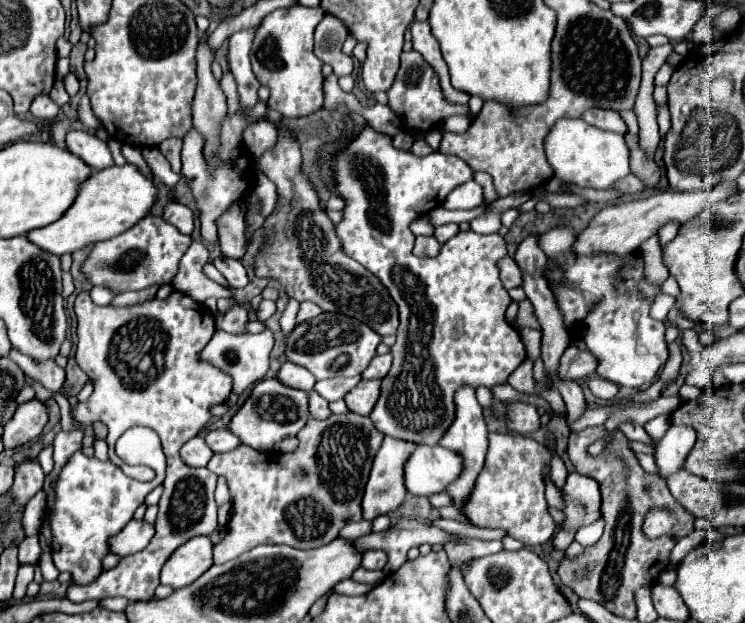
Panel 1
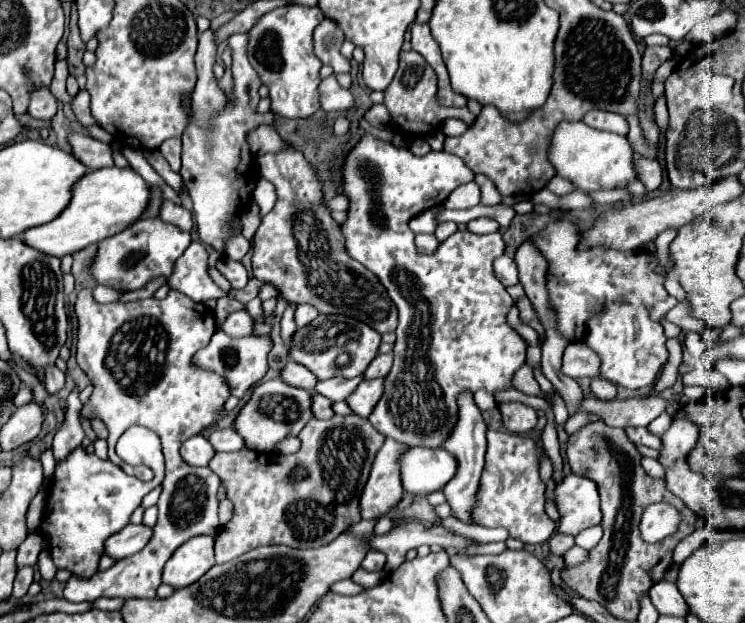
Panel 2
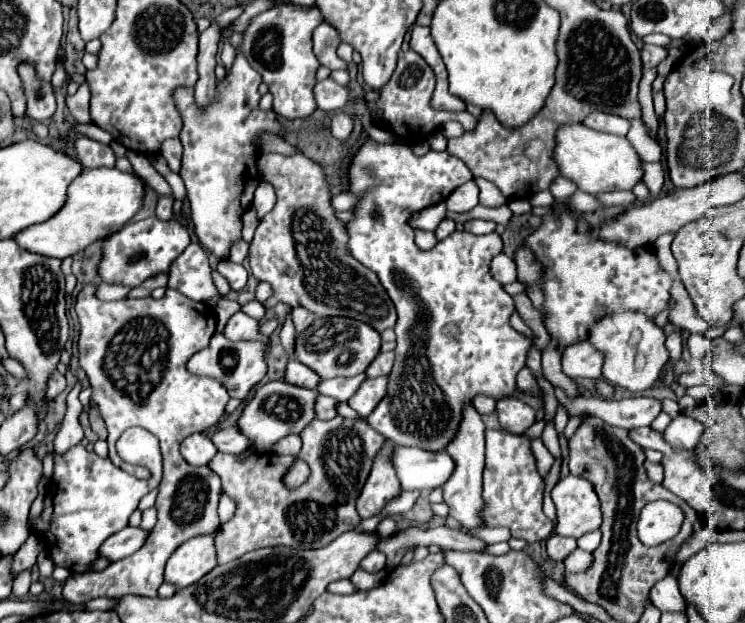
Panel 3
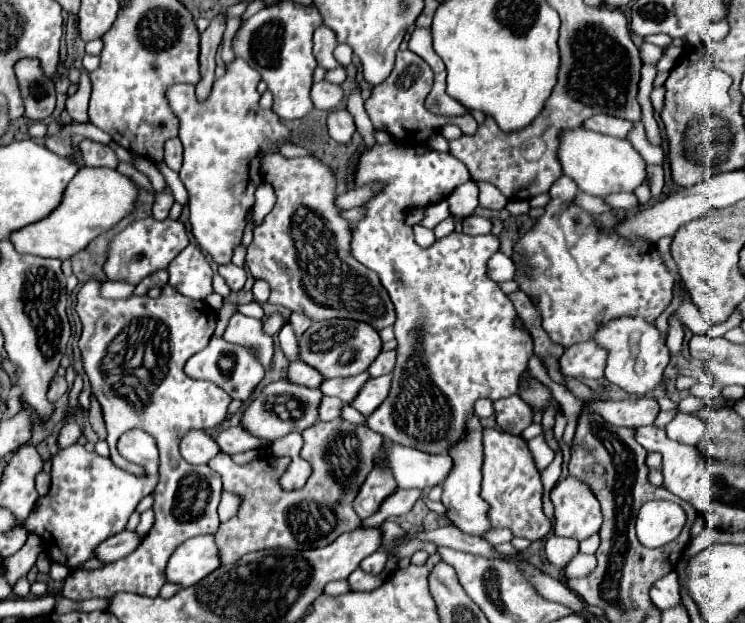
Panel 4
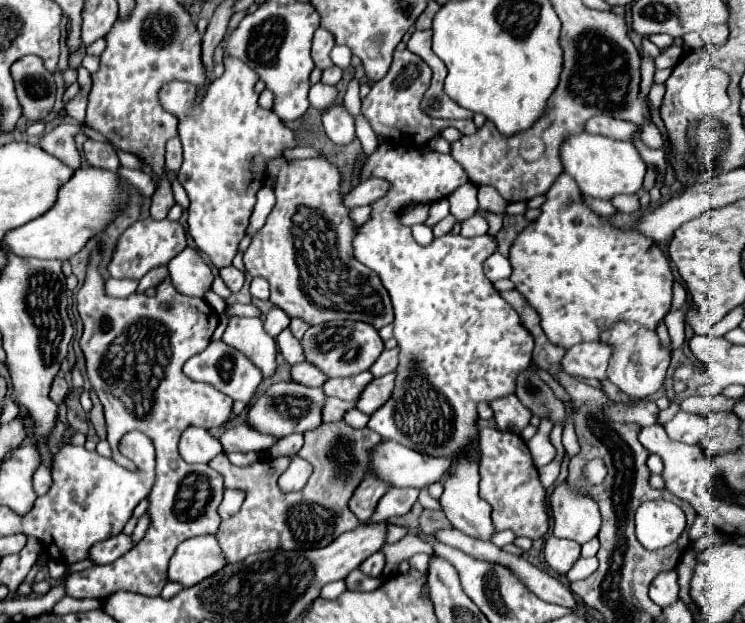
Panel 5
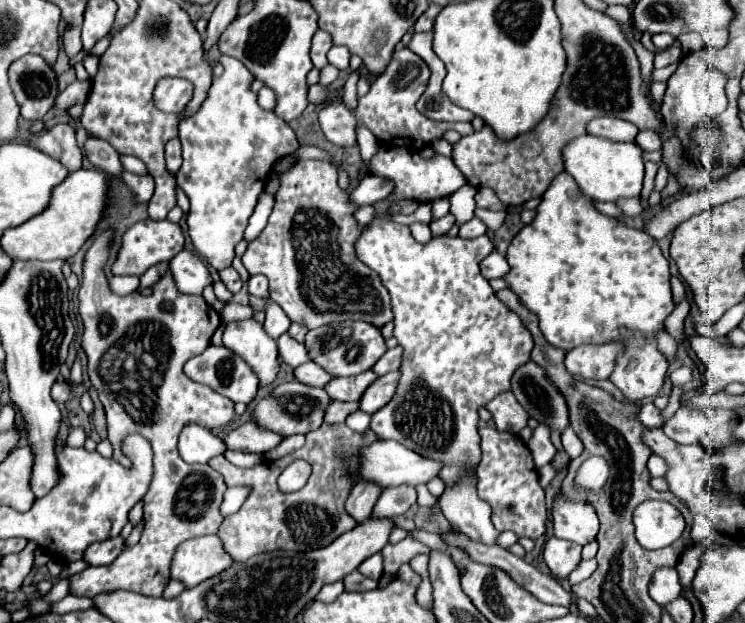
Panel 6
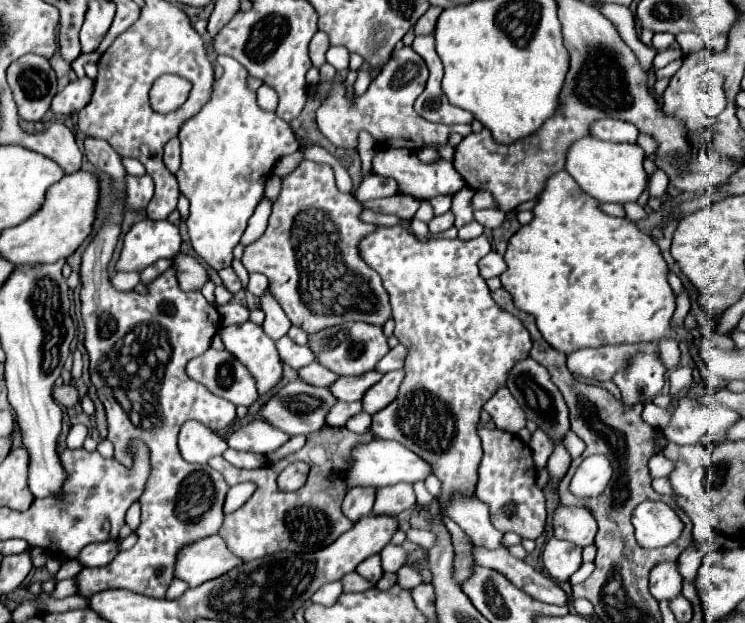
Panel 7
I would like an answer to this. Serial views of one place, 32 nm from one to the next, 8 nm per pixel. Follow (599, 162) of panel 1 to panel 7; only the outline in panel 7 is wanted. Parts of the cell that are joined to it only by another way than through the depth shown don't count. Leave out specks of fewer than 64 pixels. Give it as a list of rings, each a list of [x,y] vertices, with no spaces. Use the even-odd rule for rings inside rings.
[[[584,136],[576,140],[566,152],[566,170],[578,182],[578,186],[598,202],[632,202],[638,200],[646,186],[646,172],[644,172],[644,150],[638,144],[612,144],[606,140],[598,140],[594,136]]]

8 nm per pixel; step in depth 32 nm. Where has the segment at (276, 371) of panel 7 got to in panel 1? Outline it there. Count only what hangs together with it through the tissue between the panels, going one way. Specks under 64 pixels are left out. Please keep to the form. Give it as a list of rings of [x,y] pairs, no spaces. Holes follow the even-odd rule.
[[[232,306],[224,314],[218,314],[216,318],[216,326],[232,334],[244,334],[246,322],[248,322],[248,312],[244,306]]]

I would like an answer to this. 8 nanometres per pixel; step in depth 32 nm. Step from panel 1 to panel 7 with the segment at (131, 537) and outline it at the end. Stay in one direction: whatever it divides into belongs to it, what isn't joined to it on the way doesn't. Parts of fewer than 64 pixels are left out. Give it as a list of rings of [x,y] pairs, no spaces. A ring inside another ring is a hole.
[[[108,540],[108,542],[100,542],[100,544],[88,544],[78,560],[84,564],[84,566],[90,566],[90,568],[98,568],[98,566],[106,566],[110,564],[116,554],[120,552],[118,548],[118,540]]]

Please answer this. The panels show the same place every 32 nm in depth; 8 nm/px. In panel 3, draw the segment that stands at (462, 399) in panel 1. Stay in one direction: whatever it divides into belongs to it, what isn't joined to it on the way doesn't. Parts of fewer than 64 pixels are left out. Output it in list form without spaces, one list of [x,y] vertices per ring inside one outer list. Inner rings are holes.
[[[466,404],[462,410],[462,420],[456,436],[448,442],[446,452],[456,460],[456,472],[442,486],[444,502],[450,506],[450,516],[456,518],[466,528],[484,526],[480,520],[480,486],[482,486],[482,470],[484,470],[484,422],[472,404]]]

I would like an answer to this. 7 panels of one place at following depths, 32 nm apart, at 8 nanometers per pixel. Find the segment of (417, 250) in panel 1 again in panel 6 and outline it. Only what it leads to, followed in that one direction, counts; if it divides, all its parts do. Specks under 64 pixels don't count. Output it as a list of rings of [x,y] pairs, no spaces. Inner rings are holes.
[[[412,224],[410,230],[412,230],[412,236],[414,236],[420,244],[426,244],[426,242],[432,240],[432,232],[430,232],[428,224]]]

